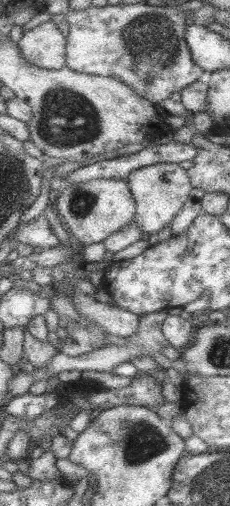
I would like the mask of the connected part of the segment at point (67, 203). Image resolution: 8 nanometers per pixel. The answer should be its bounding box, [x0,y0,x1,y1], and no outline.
[51,179,135,249]

